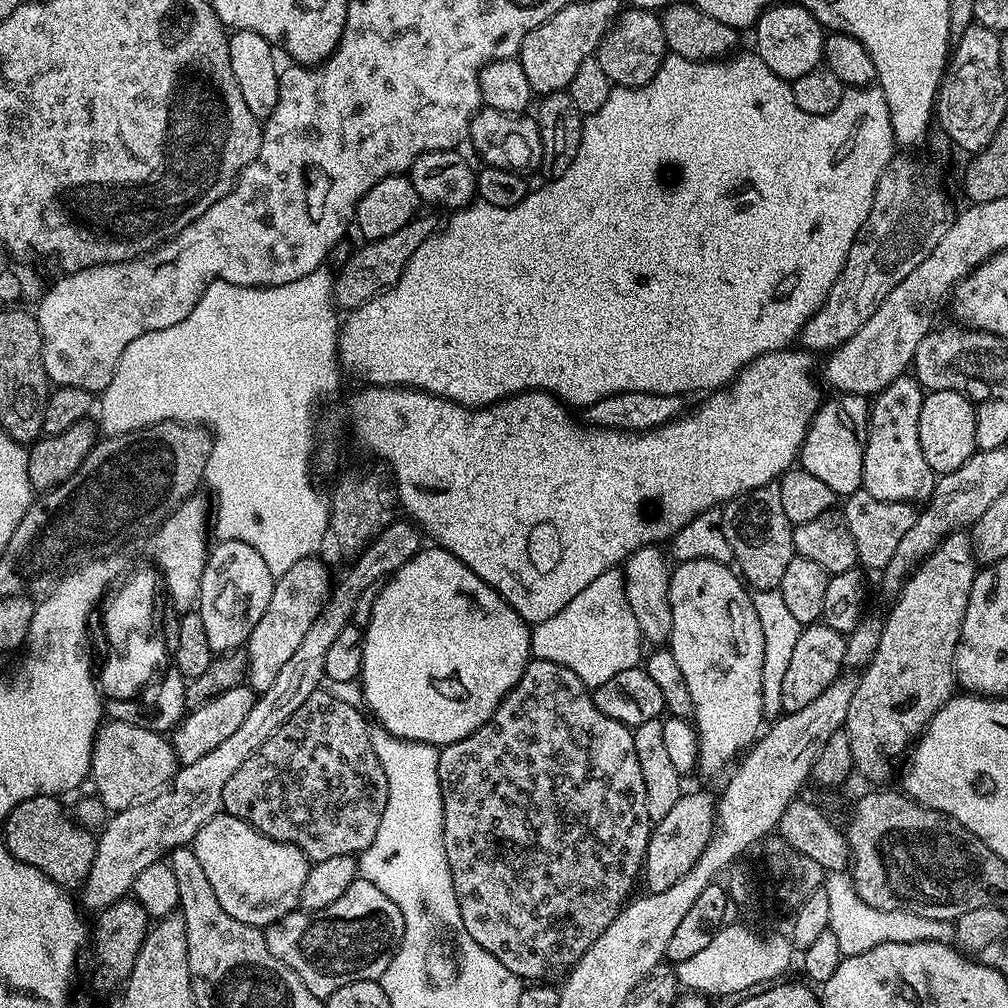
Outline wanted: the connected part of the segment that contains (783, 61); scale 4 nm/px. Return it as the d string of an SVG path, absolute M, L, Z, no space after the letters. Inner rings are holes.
M777 2L773 8L768 8L756 21L755 32L755 55L784 80L794 81L802 74L821 67L824 59L825 29L820 27L810 10L798 6L795 2Z

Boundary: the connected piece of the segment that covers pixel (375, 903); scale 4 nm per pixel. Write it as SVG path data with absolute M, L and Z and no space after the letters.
M358 878L348 887L346 894L342 894L342 898L334 902L334 906L326 906L326 910L317 912L291 912L278 922L269 924L263 929L263 933L270 954L278 958L278 962L282 962L294 974L298 974L298 978L306 986L306 990L310 990L310 994L327 998L342 986L359 980L379 981L380 975L386 970L386 966L390 966L397 947L402 942L404 923L398 906L390 902L390 898L386 898L386 894L378 890L378 886L366 879Z

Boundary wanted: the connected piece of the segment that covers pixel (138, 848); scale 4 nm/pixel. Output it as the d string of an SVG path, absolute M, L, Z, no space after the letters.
M396 518L381 528L371 543L355 557L357 560L353 562L352 569L337 584L335 581L310 630L306 630L302 646L298 646L298 650L294 650L293 656L286 661L286 666L278 670L274 686L257 695L250 714L242 718L242 726L238 726L238 730L234 730L234 734L230 734L230 738L225 738L219 746L214 746L210 754L198 758L198 762L183 765L165 791L143 804L135 804L107 817L106 827L96 841L90 874L82 885L84 904L93 914L103 912L116 900L125 899L131 893L132 883L142 870L146 870L146 866L157 863L173 848L191 845L198 830L202 830L202 826L221 811L222 790L226 790L226 782L230 782L234 770L238 770L238 766L242 766L242 762L246 762L246 758L250 758L250 754L254 754L254 750L258 750L258 746L262 746L262 742L266 742L266 738L270 738L270 734L286 723L294 710L298 710L298 706L302 706L302 702L306 702L306 698L310 698L310 694L325 683L324 667L330 642L338 638L338 630L352 623L358 598L362 598L362 593L370 590L370 586L391 577L397 568L413 560L421 551L421 529L411 519L403 519Z

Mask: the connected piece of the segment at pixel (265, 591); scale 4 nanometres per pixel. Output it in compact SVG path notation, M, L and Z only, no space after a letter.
M222 540L209 551L200 579L198 610L206 622L213 653L235 652L247 645L254 626L258 626L262 614L266 614L266 606L270 606L270 594L275 585L270 566L266 566L262 554L258 554L254 546L237 540Z

